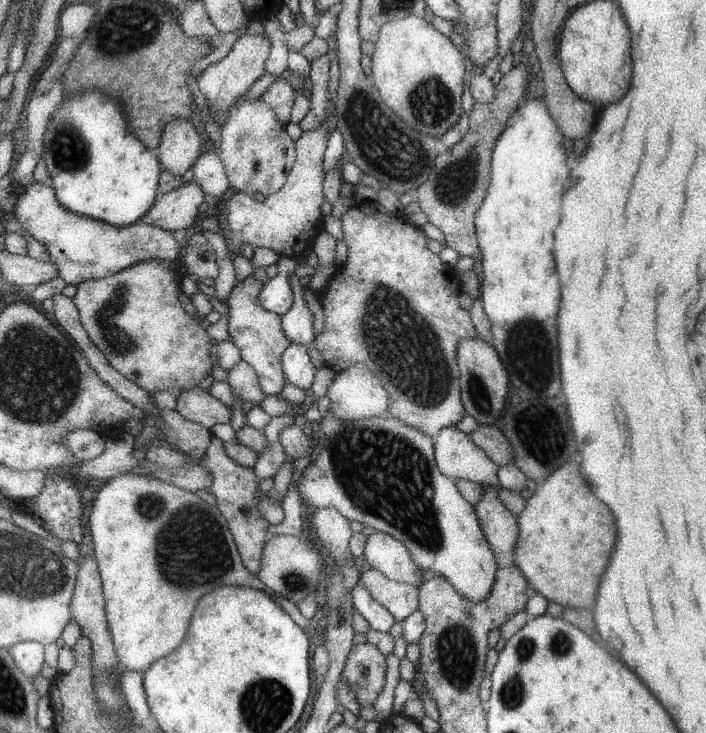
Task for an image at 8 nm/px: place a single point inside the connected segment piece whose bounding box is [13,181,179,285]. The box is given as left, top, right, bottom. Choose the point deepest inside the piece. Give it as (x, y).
(82, 248)

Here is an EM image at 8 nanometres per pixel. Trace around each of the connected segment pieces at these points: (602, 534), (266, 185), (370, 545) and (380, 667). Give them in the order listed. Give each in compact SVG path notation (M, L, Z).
M577 462L563 464L555 468L547 478L536 485L533 494L525 500L523 510L516 516L519 536L512 552L513 564L519 568L523 578L527 580L531 593L541 594L545 600L556 602L559 606L573 608L587 608L593 606L595 586L599 574L603 572L611 546L613 546L613 518L609 510L589 492L587 484L579 476Z
M258 98L243 100L228 113L229 116L226 116L219 128L221 140L216 155L223 164L229 187L249 198L253 198L256 193L267 196L277 192L285 184L287 173L292 167L295 158L294 142L269 106L259 102Z
M376 531L366 537L363 558L385 578L395 582L418 585L421 581L420 568L411 562L405 545L388 534Z
M362 643L352 645L340 678L345 678L351 686L360 706L372 705L385 684L386 655L375 646Z

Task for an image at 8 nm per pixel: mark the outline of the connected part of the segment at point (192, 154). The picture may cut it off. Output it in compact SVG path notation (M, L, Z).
M178 118L163 127L154 153L161 168L173 176L182 176L199 156L200 145L199 136L190 121Z

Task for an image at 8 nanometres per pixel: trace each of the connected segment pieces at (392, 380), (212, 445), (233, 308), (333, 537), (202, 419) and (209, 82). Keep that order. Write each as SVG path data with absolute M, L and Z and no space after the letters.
M375 201L362 202L358 206L350 206L341 215L340 226L343 234L342 242L347 247L346 258L344 263L336 267L327 288L319 296L319 303L323 310L323 328L319 334L314 335L311 346L316 348L317 352L321 354L323 366L335 370L335 372L355 363L367 366L367 370L381 382L383 390L389 396L389 404L387 404L389 417L397 418L405 426L411 426L411 428L419 430L421 434L431 438L443 427L455 428L457 422L464 416L464 406L460 398L459 370L457 362L455 362L455 350L457 350L457 342L478 336L471 322L469 312L461 308L458 302L458 297L461 293L458 274L452 266L441 262L438 254L429 251L426 236L423 235L423 231L419 227L413 226L399 212L387 212Z
M215 437L209 440L205 454L198 465L211 472L212 483L209 488L215 498L217 510L226 520L245 570L256 575L259 572L261 552L268 537L267 526L269 526L269 522L261 518L261 512L257 512L259 478L253 474L251 468L241 466L227 457L223 449L223 441Z
M247 276L242 281L235 281L230 294L225 299L227 307L228 335L243 361L252 366L261 392L264 395L280 394L285 385L281 374L281 354L289 346L281 330L281 318L278 314L265 310L258 301L259 291L264 283L254 276Z
M333 507L316 510L312 513L311 522L315 528L317 544L322 548L328 561L339 566L345 588L352 590L353 585L357 583L358 572L353 566L352 555L348 552L348 540L352 533L350 522Z
M199 387L183 389L176 397L174 410L181 418L210 429L215 424L227 424L231 411L219 400Z
M265 32L254 35L243 33L235 40L231 45L231 50L223 58L206 66L197 75L197 88L203 94L203 98L207 101L208 110L212 114L221 112L221 110L227 112L239 100L239 96L245 94L249 86L265 73L263 62L269 56L270 46Z

